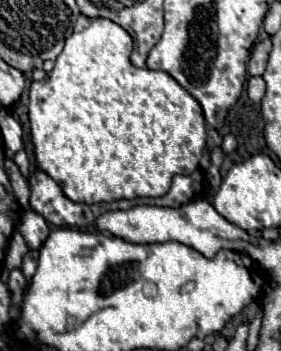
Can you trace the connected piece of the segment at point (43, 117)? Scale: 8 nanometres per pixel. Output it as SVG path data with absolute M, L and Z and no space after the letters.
M91 18L91 24L81 30L73 32L65 40L63 52L55 58L53 70L47 74L45 80L41 82L31 82L29 88L29 122L31 122L31 140L35 146L35 160L41 170L45 170L65 192L65 196L73 202L83 202L83 204L97 204L97 202L115 202L121 198L137 198L137 196L163 196L167 194L171 186L171 178L175 174L191 174L197 170L207 132L205 132L205 118L203 118L203 108L199 102L183 88L179 86L167 72L163 70L139 70L131 64L129 54L133 50L133 38L125 28L119 24L107 20L107 18Z

